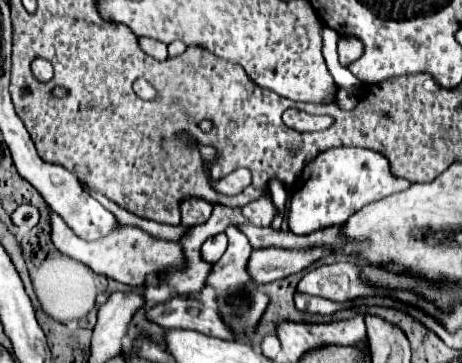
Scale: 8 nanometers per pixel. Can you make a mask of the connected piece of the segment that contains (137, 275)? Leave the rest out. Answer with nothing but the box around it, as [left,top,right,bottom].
[52,213,184,285]

